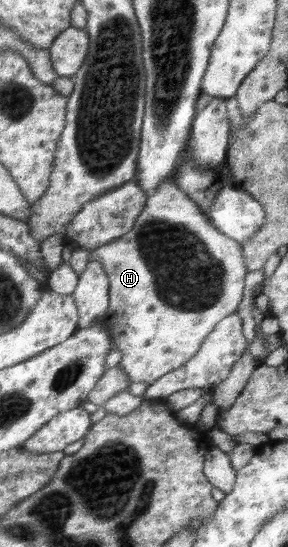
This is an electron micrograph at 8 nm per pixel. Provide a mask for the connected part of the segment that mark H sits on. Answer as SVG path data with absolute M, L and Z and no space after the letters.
M171 180L165 181L164 184L157 187L156 191L151 192L151 195L147 198L145 207L143 207L143 211L139 213L139 217L137 217L131 231L128 231L125 235L119 237L119 239L97 247L97 249L89 250L90 261L99 261L101 267L103 267L103 271L109 277L108 308L102 321L111 330L112 337L115 338L116 348L122 354L121 362L118 365L128 374L132 383L147 382L150 385L175 369L181 368L181 365L187 364L200 351L201 344L204 343L209 333L213 331L213 328L221 320L224 320L225 317L231 316L232 313L238 311L239 303L243 299L243 291L245 291L245 275L248 272L242 249L243 247L240 245L240 242L223 233L219 233L213 227L212 222L208 220L208 216L197 205L197 202L193 201L188 196L188 193L185 193L185 190L182 190Z

